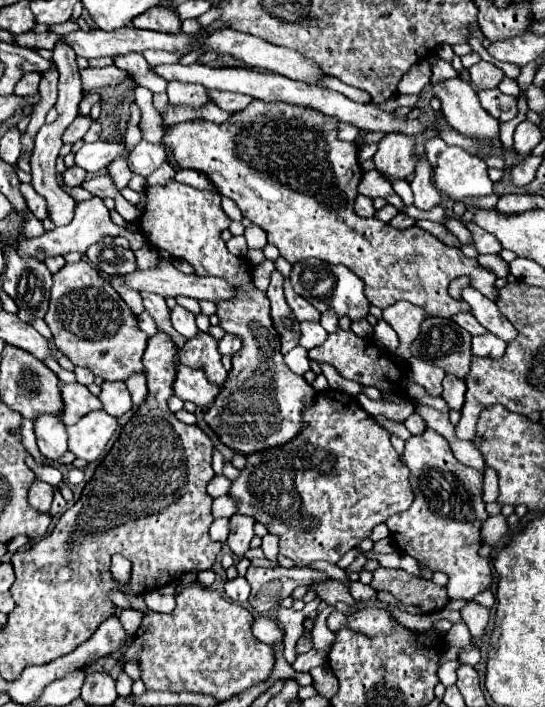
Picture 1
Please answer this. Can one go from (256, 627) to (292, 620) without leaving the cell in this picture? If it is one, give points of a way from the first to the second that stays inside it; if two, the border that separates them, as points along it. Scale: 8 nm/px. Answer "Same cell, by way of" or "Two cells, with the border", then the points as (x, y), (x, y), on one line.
Two cells, with the border (275, 616), (276, 621), (278, 621), (278, 625), (280, 625), (282, 631), (284, 632), (284, 643), (282, 643)

